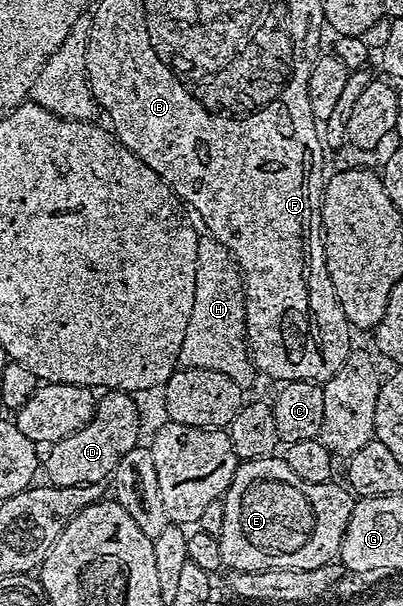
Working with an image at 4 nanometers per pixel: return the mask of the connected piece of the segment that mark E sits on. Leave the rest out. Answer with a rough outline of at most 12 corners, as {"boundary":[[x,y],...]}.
{"boundary":[[283,457],[243,460],[218,538],[232,571],[333,562],[354,506]]}

